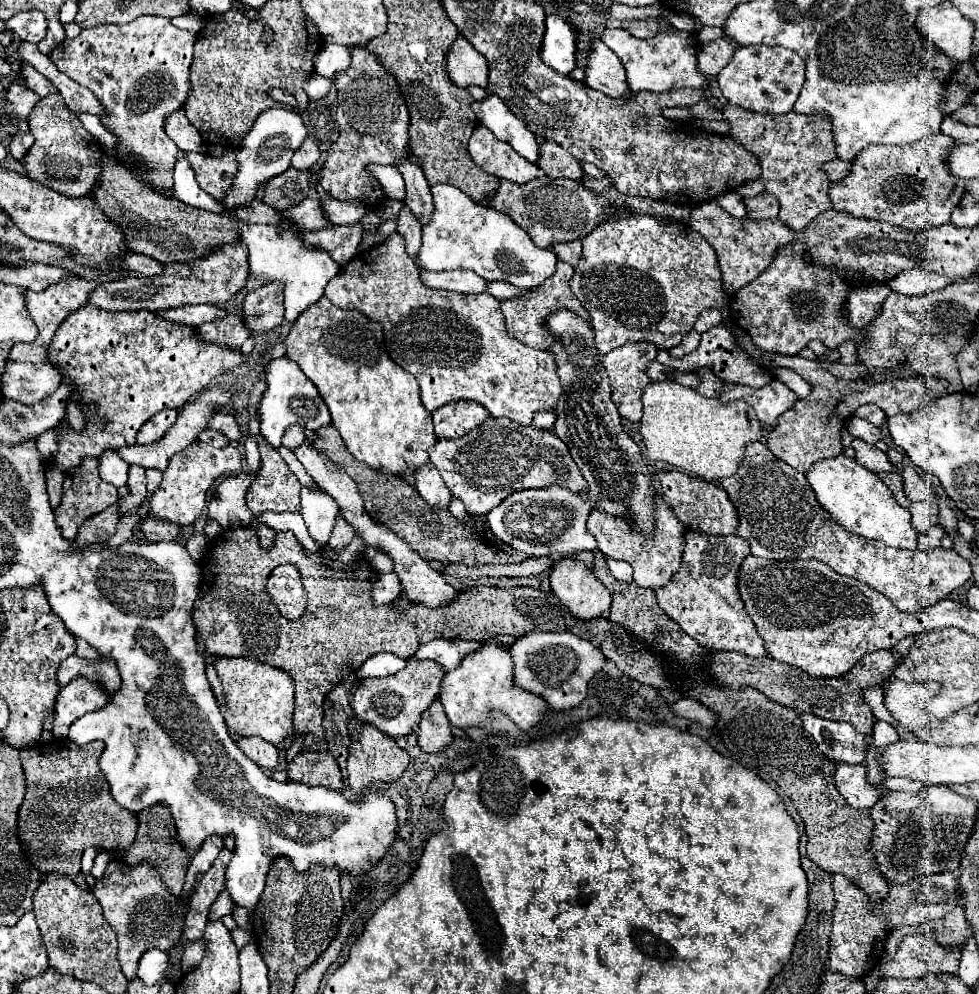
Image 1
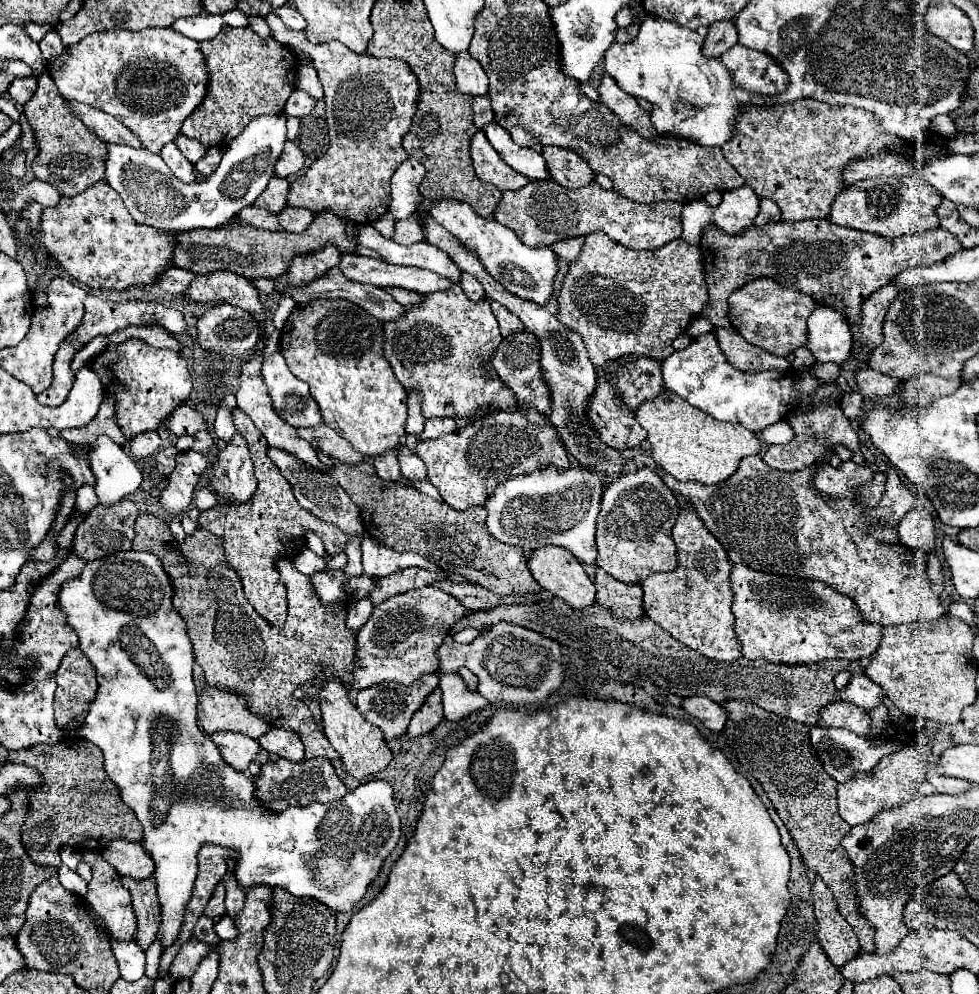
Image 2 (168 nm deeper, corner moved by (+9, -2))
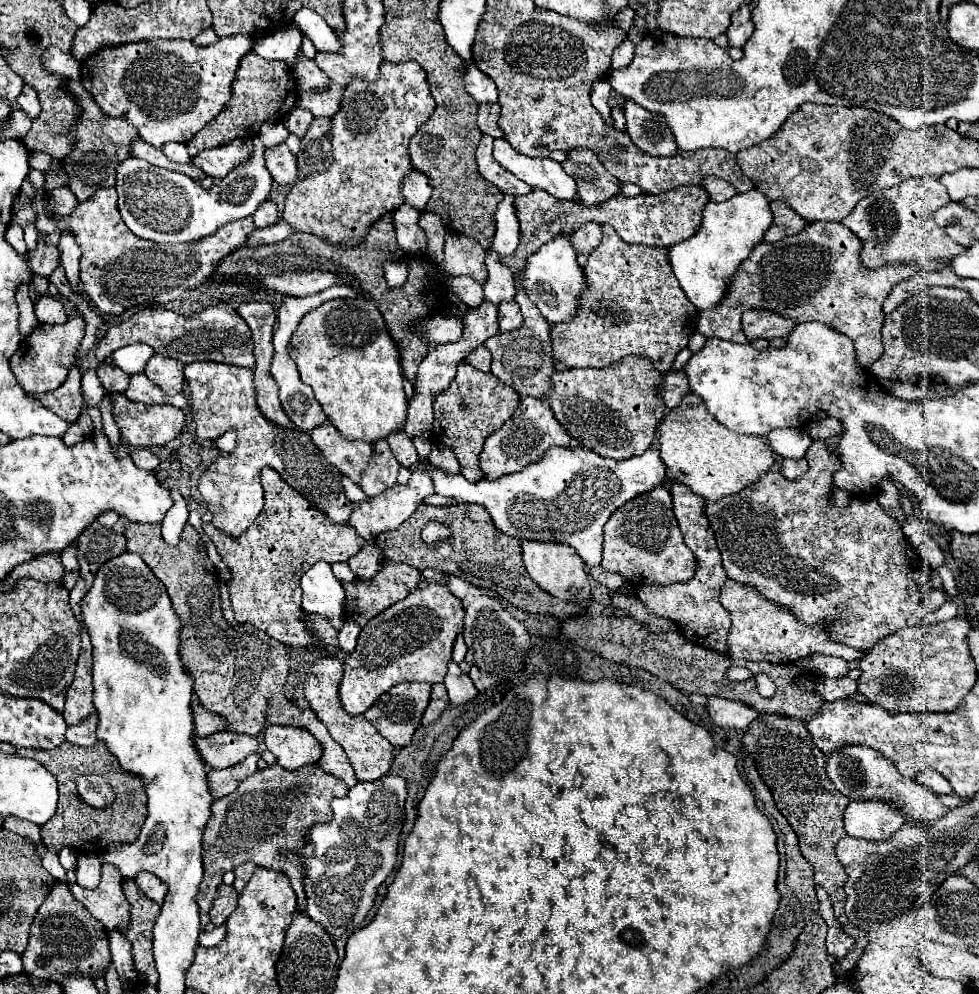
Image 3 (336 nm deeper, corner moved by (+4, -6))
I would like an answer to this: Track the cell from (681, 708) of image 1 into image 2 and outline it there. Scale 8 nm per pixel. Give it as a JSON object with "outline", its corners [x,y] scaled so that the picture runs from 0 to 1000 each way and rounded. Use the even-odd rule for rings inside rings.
{"outline":[[[702,701],[698,703],[696,711],[702,719],[714,723],[724,735],[736,735],[743,725],[741,713],[736,713],[736,709],[726,705],[724,701]]]}

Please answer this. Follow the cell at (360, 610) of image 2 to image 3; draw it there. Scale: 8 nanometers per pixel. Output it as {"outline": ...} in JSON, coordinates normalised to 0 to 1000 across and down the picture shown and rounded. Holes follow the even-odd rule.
{"outline":[[[353,627],[353,629],[345,635],[345,647],[347,647],[347,653],[349,653],[351,657],[360,657],[360,655],[362,655],[366,637],[368,637],[368,631],[362,629],[362,627]]]}

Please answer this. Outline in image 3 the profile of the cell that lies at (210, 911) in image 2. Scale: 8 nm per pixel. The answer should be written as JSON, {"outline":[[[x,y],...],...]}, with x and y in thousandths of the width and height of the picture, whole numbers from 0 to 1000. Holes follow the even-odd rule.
{"outline":[[[227,888],[227,890],[223,892],[219,910],[217,910],[217,914],[215,914],[215,927],[217,927],[219,931],[229,931],[231,925],[233,925],[233,921],[241,914],[241,904],[243,904],[241,894]]]}

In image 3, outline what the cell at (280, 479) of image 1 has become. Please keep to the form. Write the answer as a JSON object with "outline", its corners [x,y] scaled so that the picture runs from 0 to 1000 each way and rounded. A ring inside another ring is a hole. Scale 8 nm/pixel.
{"outline":[[[276,470],[268,474],[268,490],[270,512],[245,542],[237,544],[217,526],[208,526],[206,532],[210,540],[221,548],[231,568],[237,572],[237,582],[231,589],[235,593],[241,625],[255,627],[288,649],[300,653],[325,651],[327,645],[319,637],[317,625],[311,623],[311,615],[306,611],[306,580],[323,564],[355,564],[372,550],[374,544],[370,544],[355,526],[335,524],[327,512],[302,496]]]}

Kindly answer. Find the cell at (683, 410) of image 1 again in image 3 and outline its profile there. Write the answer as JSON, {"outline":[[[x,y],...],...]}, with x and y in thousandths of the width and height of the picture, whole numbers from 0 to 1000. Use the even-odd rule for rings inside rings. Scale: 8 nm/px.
{"outline":[[[703,395],[697,405],[676,422],[672,432],[678,468],[691,484],[703,488],[721,504],[735,504],[770,488],[793,466],[787,448],[778,440],[756,438],[735,428],[709,395]]]}

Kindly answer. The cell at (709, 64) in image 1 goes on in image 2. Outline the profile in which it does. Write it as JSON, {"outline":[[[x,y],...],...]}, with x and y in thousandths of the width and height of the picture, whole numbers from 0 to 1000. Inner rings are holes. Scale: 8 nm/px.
{"outline":[[[749,19],[734,21],[724,27],[716,53],[722,59],[732,59],[732,57],[736,57],[736,53],[747,49],[751,43],[753,43],[753,29],[749,25]]]}

